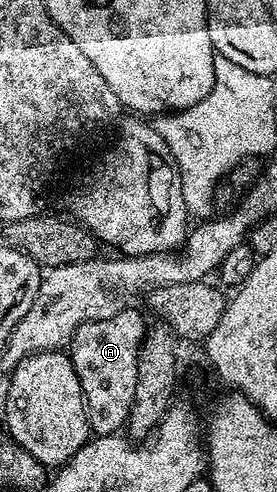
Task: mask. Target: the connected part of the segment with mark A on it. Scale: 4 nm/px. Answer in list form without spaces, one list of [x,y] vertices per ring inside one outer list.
[[[119,309],[115,317],[103,321],[80,323],[74,331],[72,342],[67,347],[67,354],[73,361],[73,368],[79,377],[79,385],[85,398],[85,413],[89,416],[89,429],[94,436],[111,435],[120,432],[128,424],[129,410],[135,397],[135,381],[139,377],[139,355],[141,343],[145,340],[147,322],[137,311]]]

